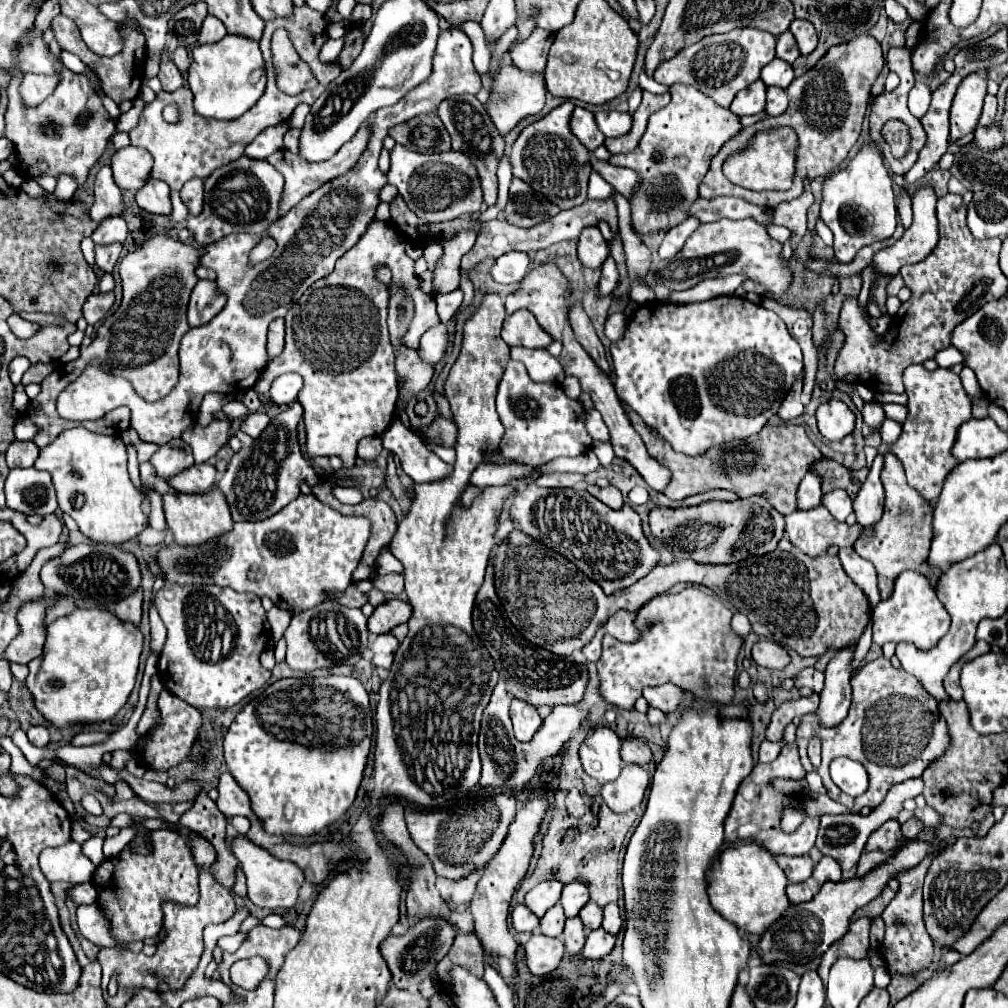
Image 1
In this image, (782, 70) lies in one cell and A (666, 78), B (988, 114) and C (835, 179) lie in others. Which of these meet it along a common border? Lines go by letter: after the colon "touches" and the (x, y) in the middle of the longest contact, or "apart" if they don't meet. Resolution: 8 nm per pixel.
A: touches (765, 66)
B: apart
C: apart

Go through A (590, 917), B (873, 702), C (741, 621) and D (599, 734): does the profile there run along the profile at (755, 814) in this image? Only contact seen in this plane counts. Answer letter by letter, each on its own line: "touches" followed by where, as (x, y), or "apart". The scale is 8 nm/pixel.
A: apart
B: touches (803, 766)
C: apart
D: apart

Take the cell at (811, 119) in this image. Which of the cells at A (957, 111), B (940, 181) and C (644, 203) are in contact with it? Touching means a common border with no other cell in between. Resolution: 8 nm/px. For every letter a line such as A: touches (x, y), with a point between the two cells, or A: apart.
A: apart
B: apart
C: touches (713, 158)

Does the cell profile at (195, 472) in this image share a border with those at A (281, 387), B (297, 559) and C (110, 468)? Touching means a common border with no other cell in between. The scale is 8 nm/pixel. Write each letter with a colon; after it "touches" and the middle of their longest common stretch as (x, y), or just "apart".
A: apart
B: apart
C: apart

